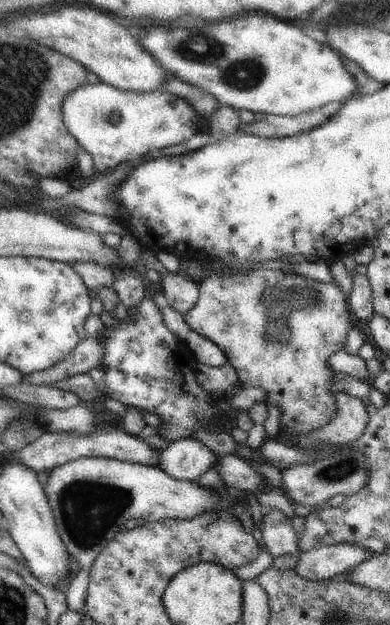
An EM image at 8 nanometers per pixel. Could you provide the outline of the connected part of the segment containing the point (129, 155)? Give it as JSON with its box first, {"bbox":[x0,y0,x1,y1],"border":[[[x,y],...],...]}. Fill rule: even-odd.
{"bbox":[62,82,199,175],"border":[[[88,82],[72,90],[63,102],[62,120],[79,146],[93,158],[97,175],[114,171],[122,162],[141,160],[152,151],[176,146],[196,133],[199,114],[179,96],[162,91],[134,92],[110,86],[105,82]]]}

